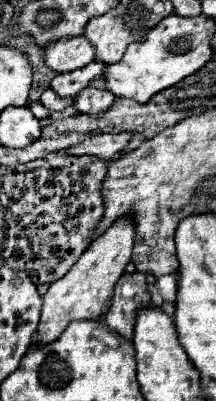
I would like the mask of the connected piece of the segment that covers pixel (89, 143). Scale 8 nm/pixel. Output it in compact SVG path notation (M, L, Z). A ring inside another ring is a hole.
M122 131L122 133L96 133L84 143L78 143L76 147L70 147L68 151L72 155L96 155L100 159L110 161L116 153L120 153L132 139L132 131Z

